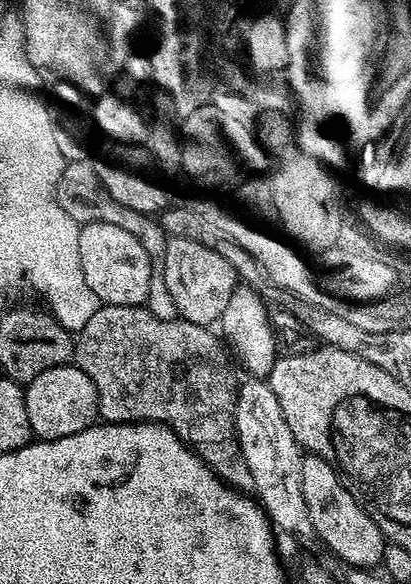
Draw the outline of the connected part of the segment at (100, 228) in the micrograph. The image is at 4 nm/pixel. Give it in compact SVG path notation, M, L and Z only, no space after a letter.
M91 222L80 225L79 234L79 262L83 266L83 278L87 278L87 286L95 290L101 304L115 306L141 306L149 296L149 283L153 280L151 258L143 250L143 246L127 230L120 226L111 226L111 222Z

